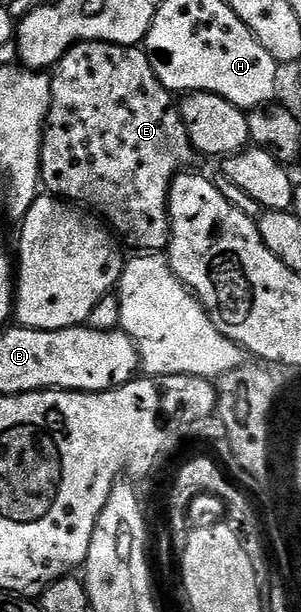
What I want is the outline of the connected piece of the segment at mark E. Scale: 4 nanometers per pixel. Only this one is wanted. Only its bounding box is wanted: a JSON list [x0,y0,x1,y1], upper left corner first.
[41,41,197,254]

